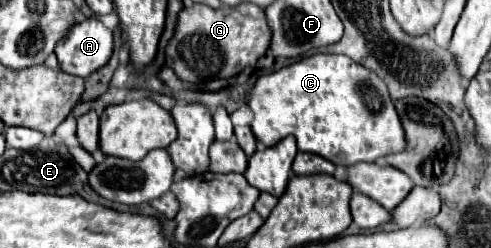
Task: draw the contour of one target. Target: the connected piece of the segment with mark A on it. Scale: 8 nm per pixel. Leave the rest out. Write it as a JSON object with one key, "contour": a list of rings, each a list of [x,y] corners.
{"contour":[[[97,17],[85,19],[57,43],[55,55],[65,73],[89,77],[109,63],[113,55],[113,33]]]}

